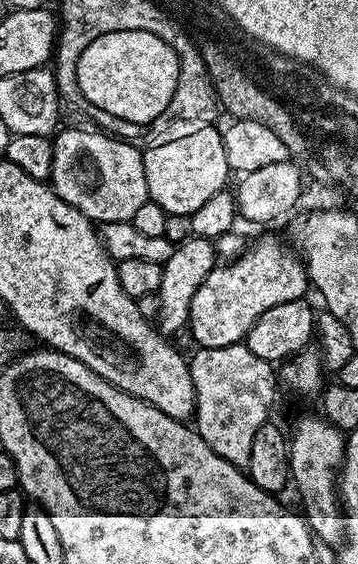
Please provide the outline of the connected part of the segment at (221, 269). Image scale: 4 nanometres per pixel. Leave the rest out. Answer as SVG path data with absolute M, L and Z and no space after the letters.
M263 242L260 246L244 249L228 266L216 265L205 276L205 284L197 288L191 297L191 321L189 331L195 337L195 346L225 348L240 345L246 339L249 328L257 324L261 312L269 312L276 304L297 300L309 290L307 267L294 249L279 242Z

